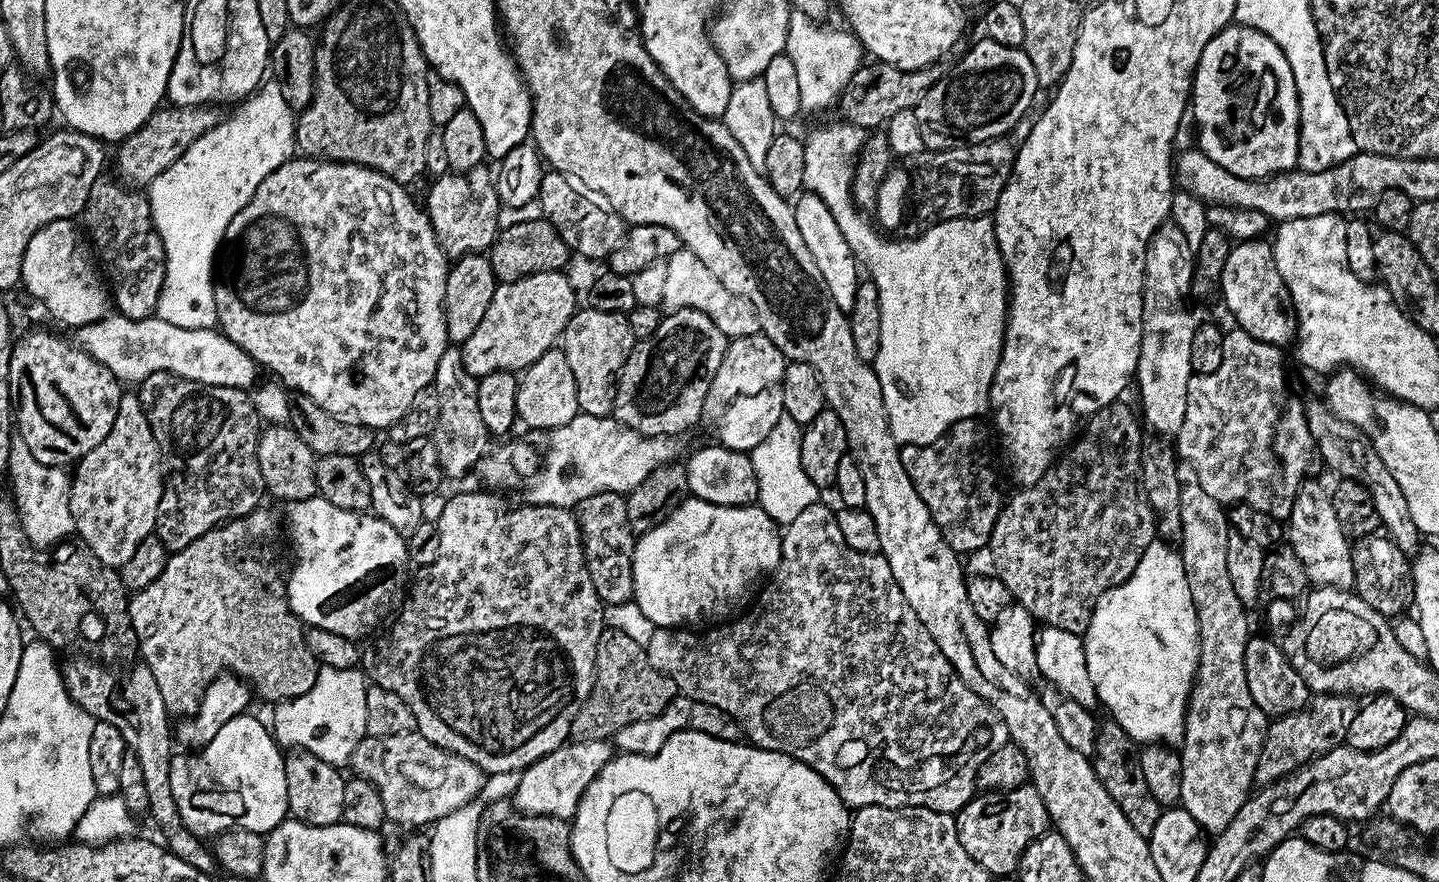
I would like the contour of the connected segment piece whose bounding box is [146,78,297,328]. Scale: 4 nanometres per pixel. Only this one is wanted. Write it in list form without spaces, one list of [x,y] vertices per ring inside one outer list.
[[[268,78],[260,87],[239,105],[240,112],[232,117],[221,119],[174,166],[170,166],[158,178],[154,178],[146,189],[149,208],[152,211],[153,225],[161,236],[165,248],[165,280],[162,282],[161,294],[158,298],[155,315],[166,322],[182,324],[185,328],[216,328],[216,284],[212,280],[212,267],[216,264],[216,251],[221,251],[225,243],[224,235],[238,210],[250,202],[254,190],[262,186],[262,182],[278,166],[293,159],[297,151],[295,130],[297,117],[294,110],[282,98],[282,90],[278,90],[275,80]]]

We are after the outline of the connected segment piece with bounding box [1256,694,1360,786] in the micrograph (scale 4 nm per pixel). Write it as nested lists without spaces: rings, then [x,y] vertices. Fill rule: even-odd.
[[[1316,694],[1307,705],[1289,716],[1275,717],[1264,734],[1264,749],[1258,758],[1256,784],[1263,786],[1297,772],[1314,758],[1341,747],[1348,739],[1350,722],[1358,714],[1360,704],[1352,694]]]

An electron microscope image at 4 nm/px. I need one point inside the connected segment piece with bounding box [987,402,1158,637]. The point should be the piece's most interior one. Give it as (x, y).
(1060, 543)

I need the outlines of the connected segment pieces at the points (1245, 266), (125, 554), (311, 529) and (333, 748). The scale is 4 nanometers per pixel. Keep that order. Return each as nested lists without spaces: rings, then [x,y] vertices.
[[[1267,239],[1242,240],[1233,243],[1230,254],[1222,266],[1222,274],[1218,281],[1219,295],[1224,295],[1224,304],[1232,311],[1235,327],[1244,332],[1251,332],[1267,344],[1285,346],[1293,343],[1298,332],[1296,308],[1292,304],[1292,296],[1288,287],[1282,282],[1282,274],[1278,274],[1272,245]]]
[[[121,395],[110,434],[106,434],[106,438],[102,438],[102,442],[98,442],[98,446],[79,461],[76,470],[70,490],[70,510],[74,514],[79,539],[88,544],[90,550],[106,562],[106,566],[119,570],[133,556],[134,550],[142,546],[145,538],[155,533],[158,506],[166,487],[166,464],[154,438],[154,430],[150,430],[150,422],[142,410],[139,395]]]
[[[319,494],[306,498],[305,500],[293,500],[287,505],[288,508],[282,512],[282,520],[286,525],[286,536],[292,539],[292,548],[296,551],[296,565],[291,565],[290,571],[287,573],[288,581],[288,601],[292,607],[292,613],[300,619],[301,624],[308,628],[321,628],[322,630],[330,630],[333,634],[342,634],[346,638],[359,641],[360,636],[371,637],[377,631],[376,627],[380,624],[380,619],[388,612],[391,606],[391,596],[395,594],[396,587],[400,584],[400,579],[404,576],[404,567],[409,567],[408,545],[405,537],[394,530],[394,526],[390,526],[385,520],[381,520],[375,514],[365,514],[363,512],[351,512],[350,510],[342,510],[338,506],[331,504],[325,496]]]
[[[321,667],[314,686],[293,700],[275,705],[270,728],[277,744],[288,750],[303,749],[335,766],[347,765],[358,742],[366,735],[366,676],[359,667],[334,670]]]

